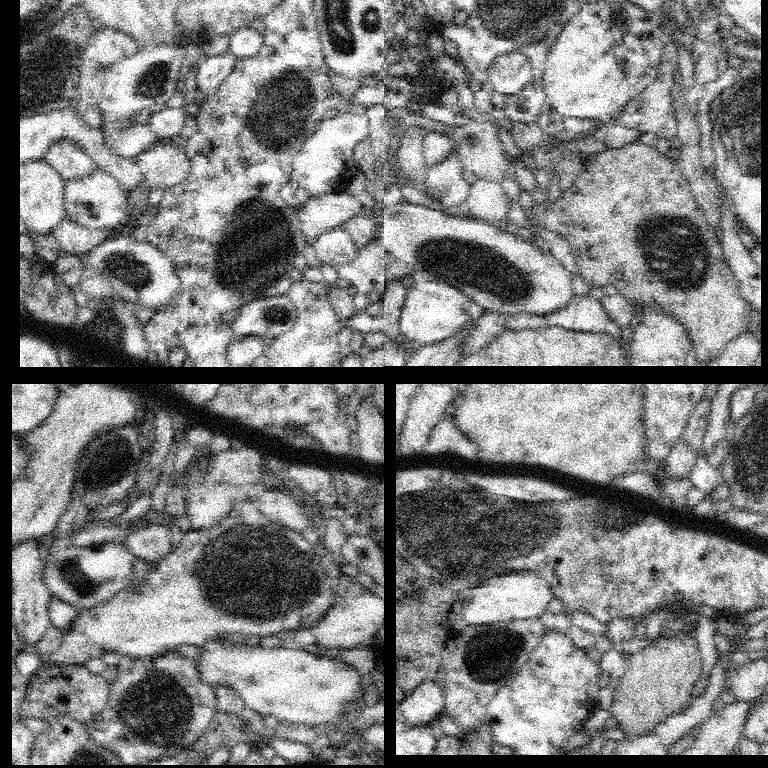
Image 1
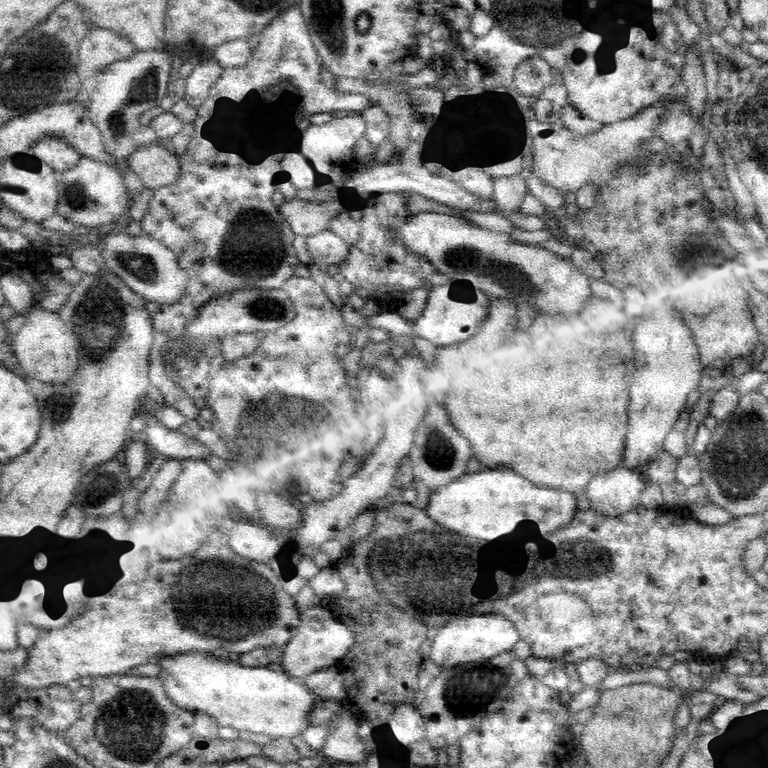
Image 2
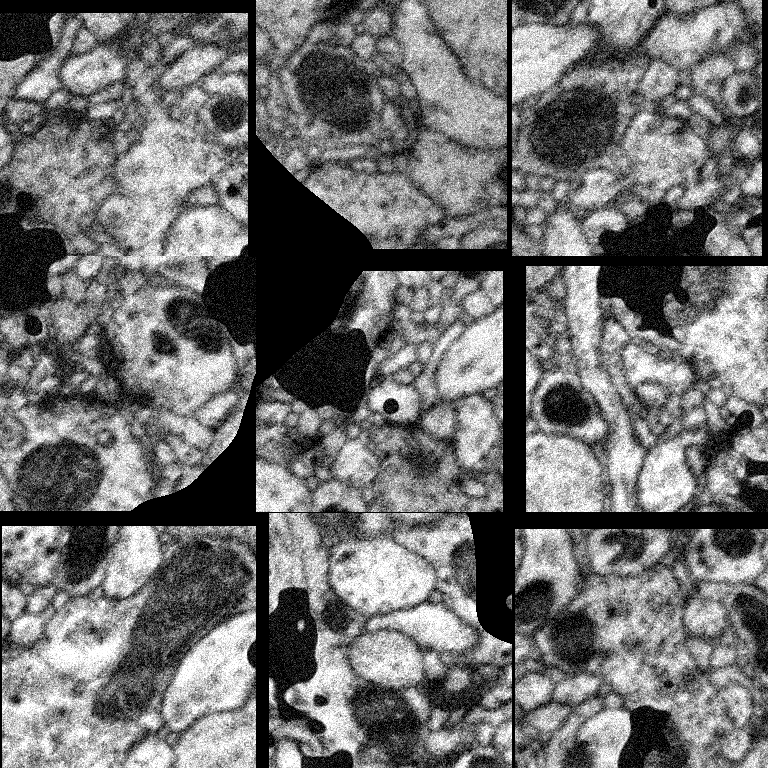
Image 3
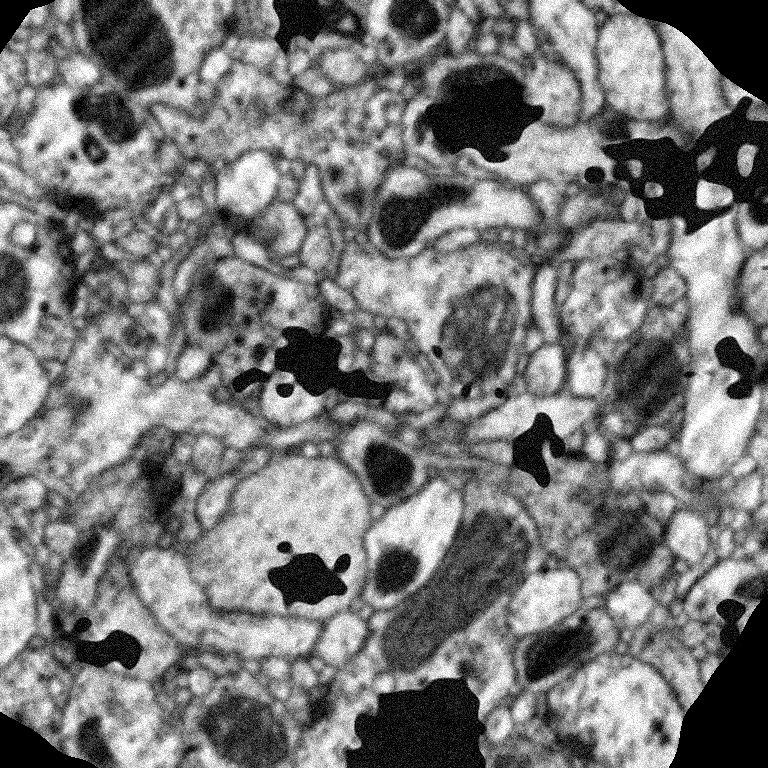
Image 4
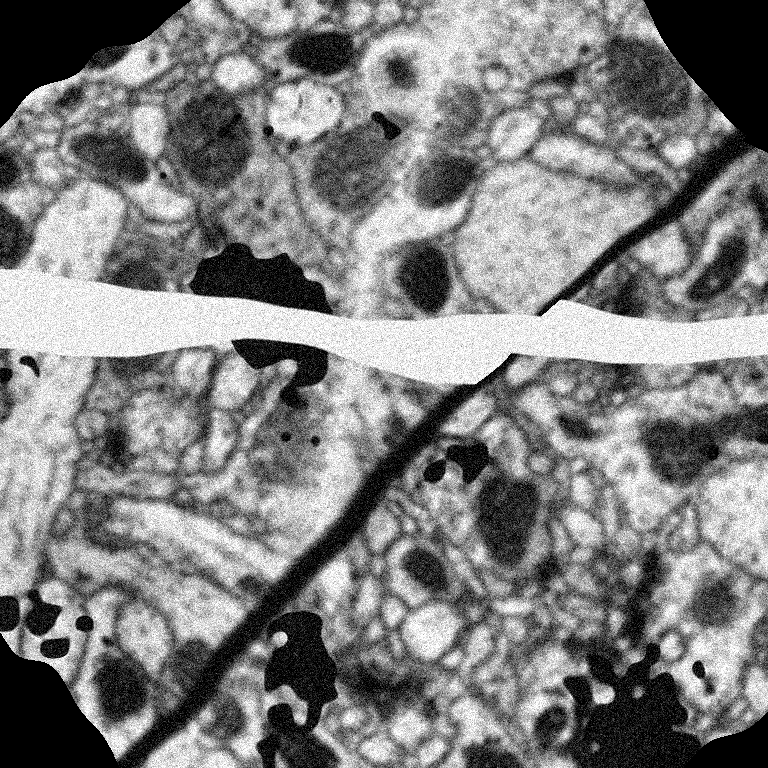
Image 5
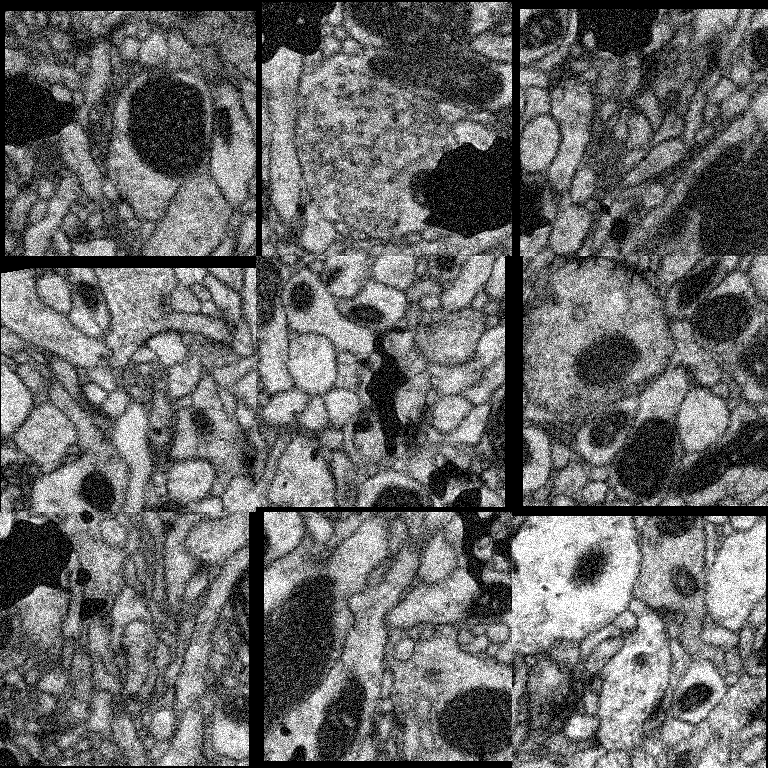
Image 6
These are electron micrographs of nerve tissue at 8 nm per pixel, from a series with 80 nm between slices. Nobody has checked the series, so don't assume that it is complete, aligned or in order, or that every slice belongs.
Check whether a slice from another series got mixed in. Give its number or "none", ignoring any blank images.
6

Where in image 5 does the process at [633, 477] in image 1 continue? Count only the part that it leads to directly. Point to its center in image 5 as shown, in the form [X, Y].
[512, 131]

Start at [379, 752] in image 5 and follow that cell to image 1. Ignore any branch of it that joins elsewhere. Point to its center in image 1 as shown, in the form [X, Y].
[209, 75]

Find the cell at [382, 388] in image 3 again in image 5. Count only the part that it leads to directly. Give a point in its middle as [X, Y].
[148, 124]

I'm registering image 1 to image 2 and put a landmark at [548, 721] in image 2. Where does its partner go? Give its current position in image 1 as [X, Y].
[575, 686]

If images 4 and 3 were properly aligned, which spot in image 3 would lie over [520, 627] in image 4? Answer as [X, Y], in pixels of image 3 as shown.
[116, 582]

